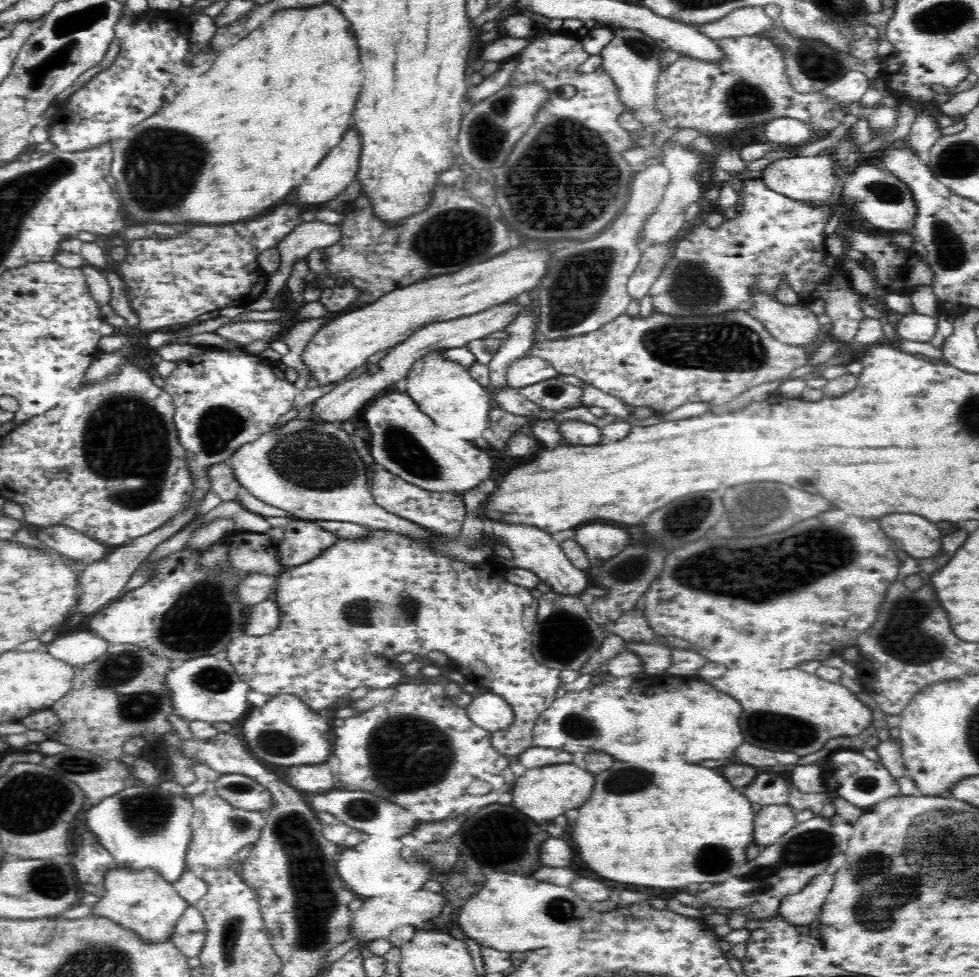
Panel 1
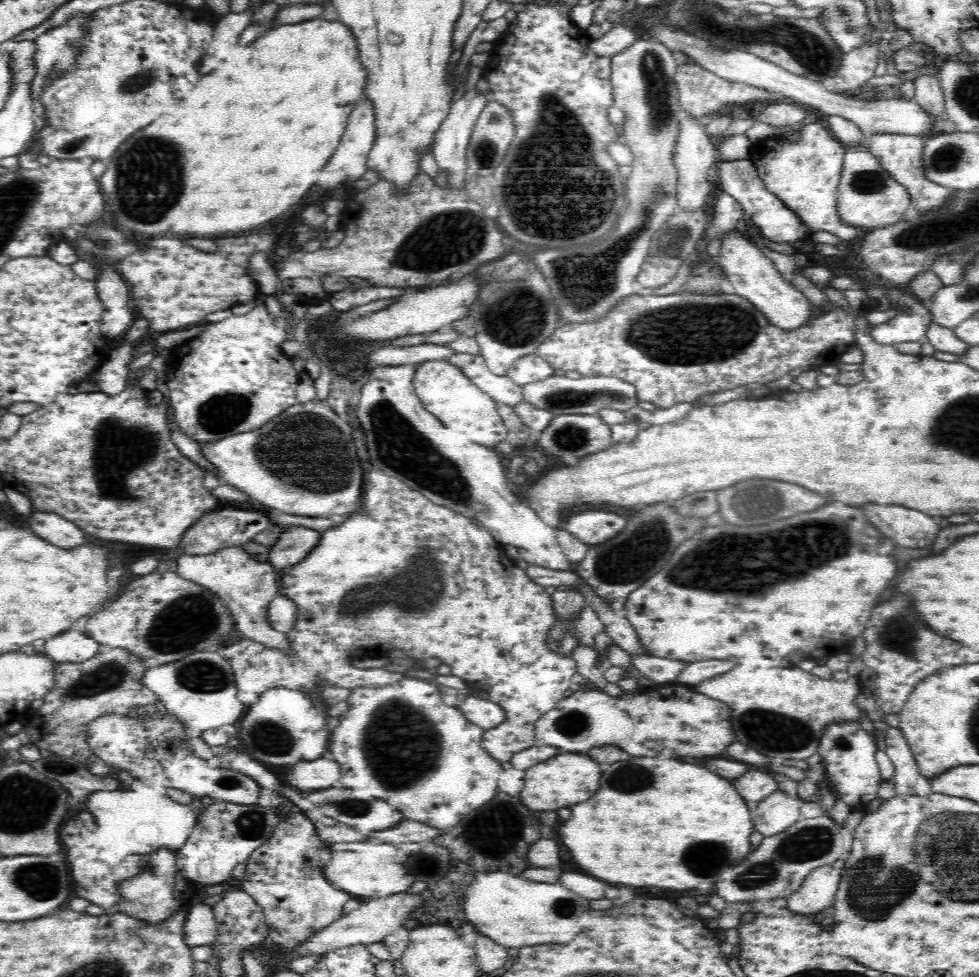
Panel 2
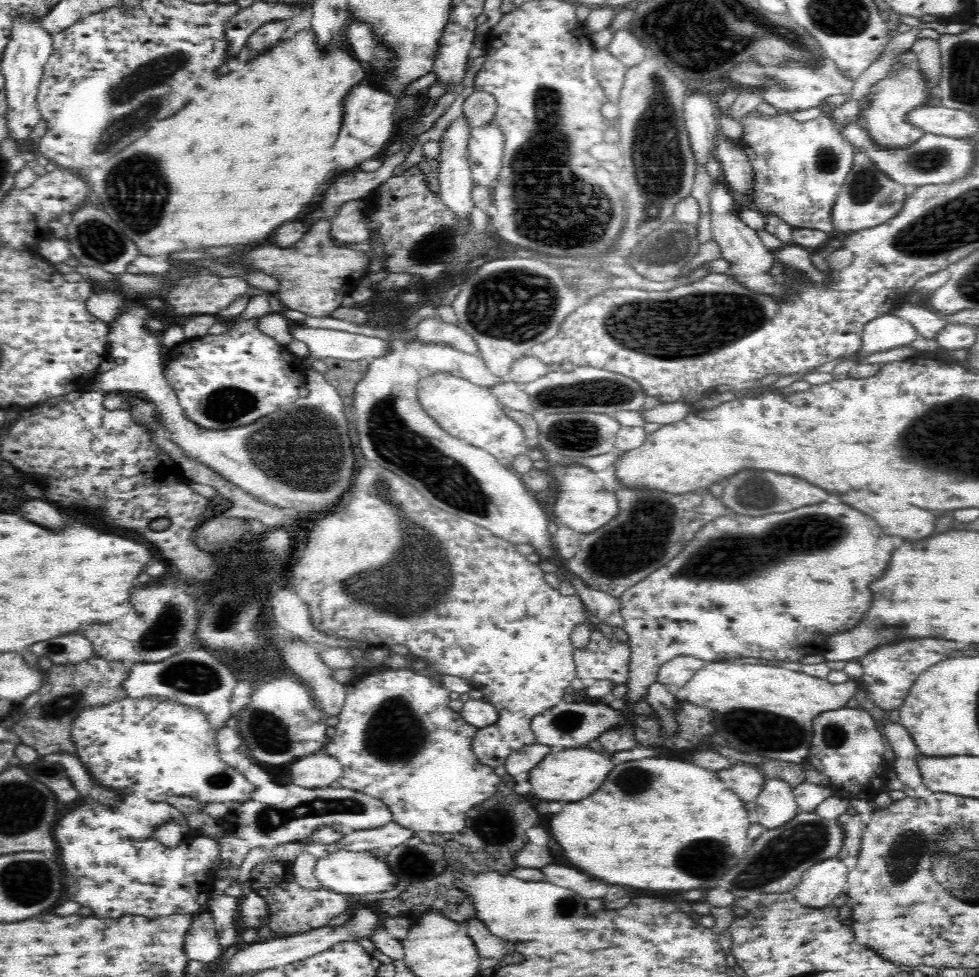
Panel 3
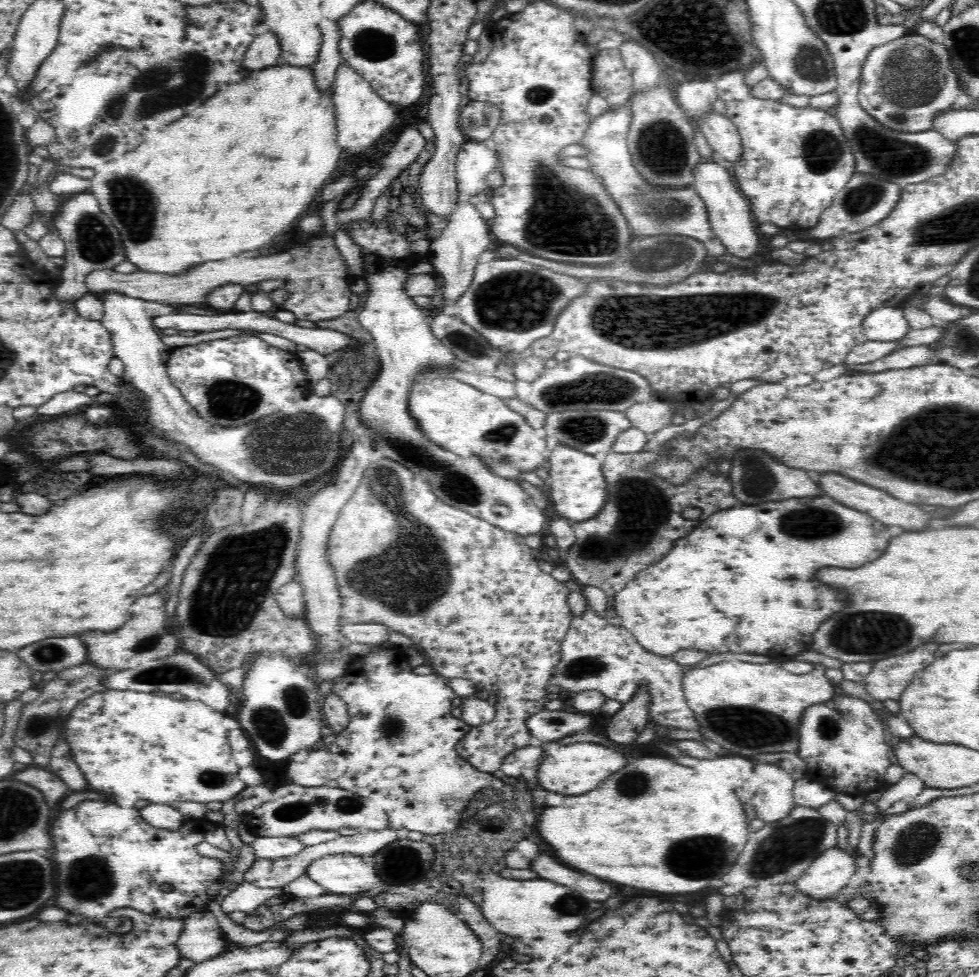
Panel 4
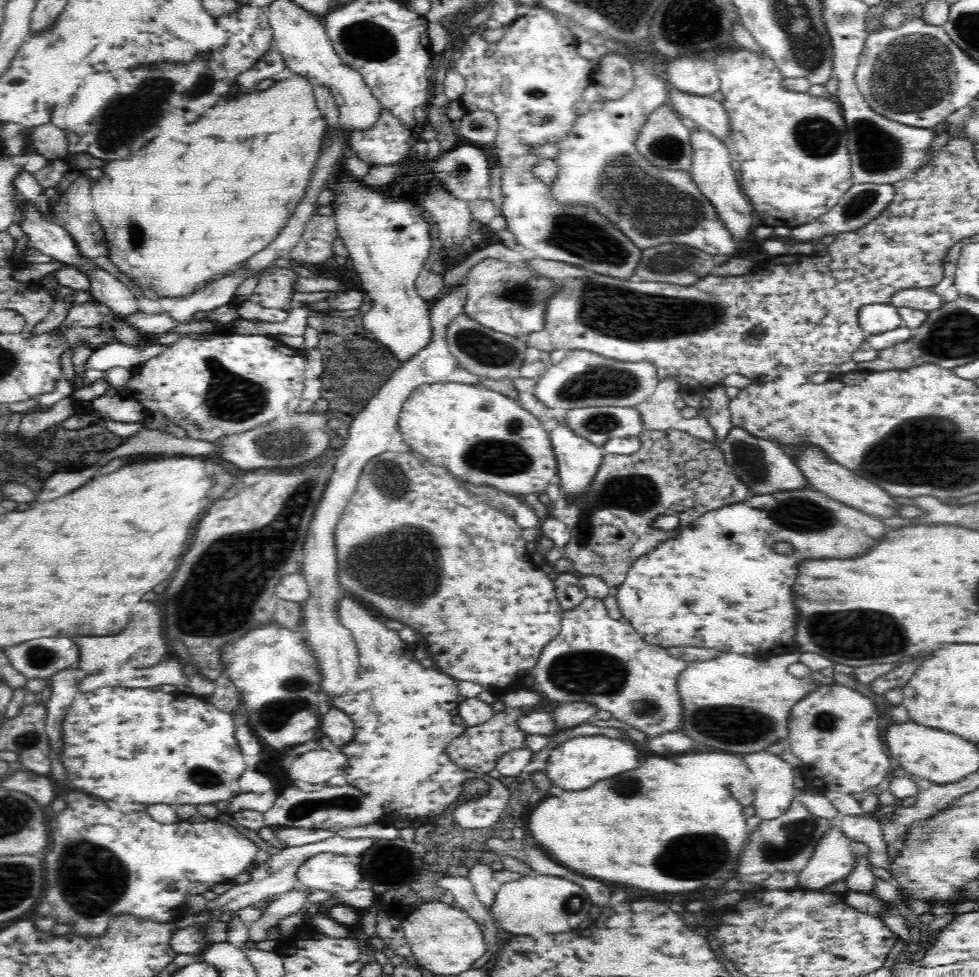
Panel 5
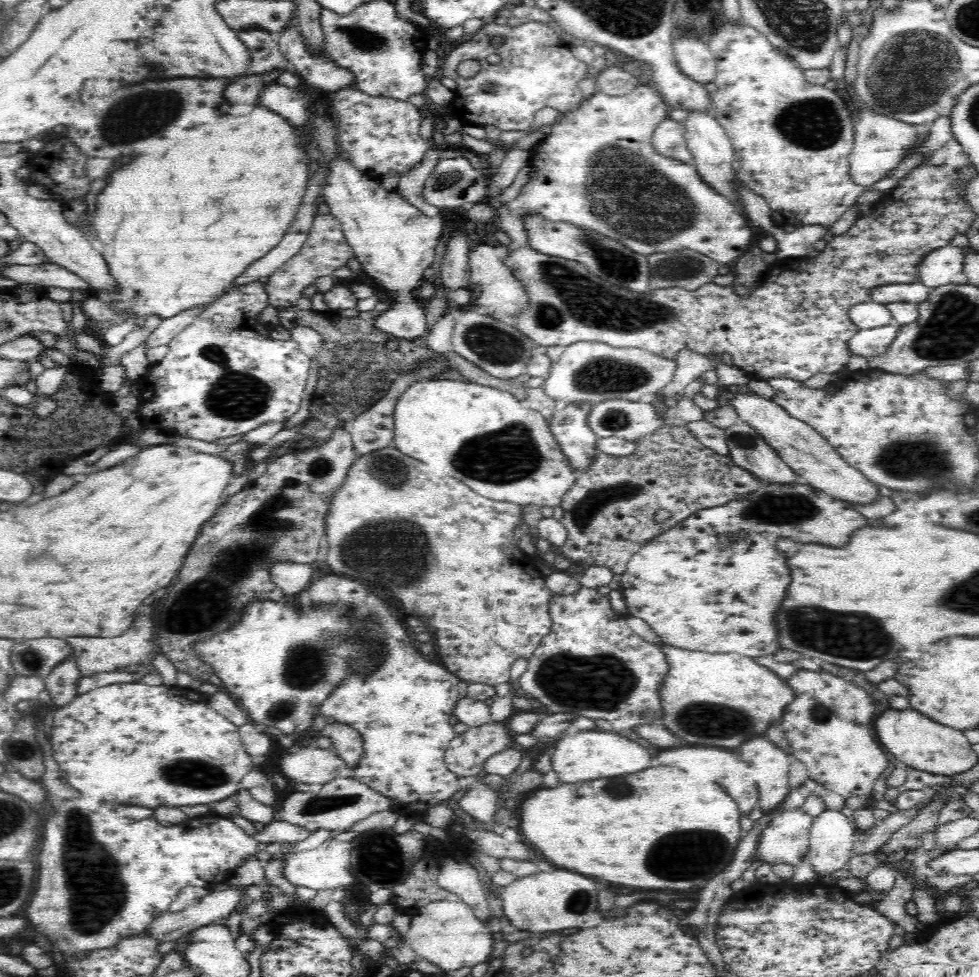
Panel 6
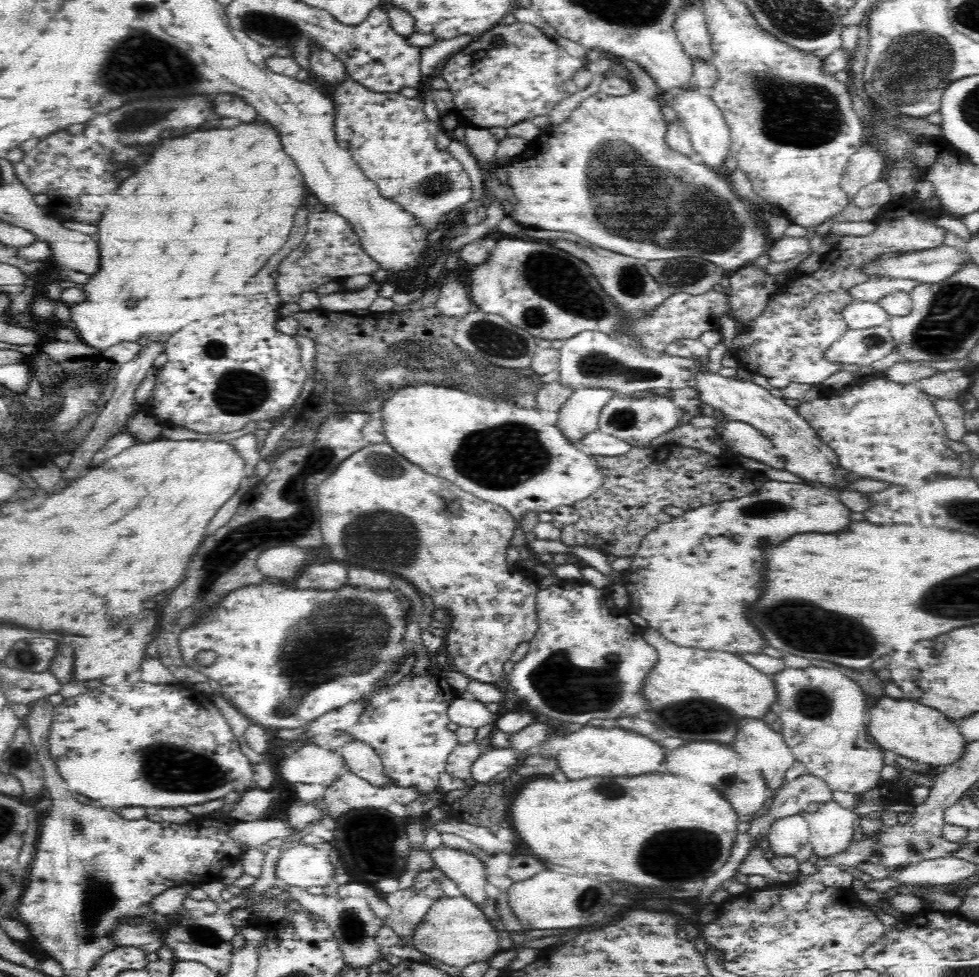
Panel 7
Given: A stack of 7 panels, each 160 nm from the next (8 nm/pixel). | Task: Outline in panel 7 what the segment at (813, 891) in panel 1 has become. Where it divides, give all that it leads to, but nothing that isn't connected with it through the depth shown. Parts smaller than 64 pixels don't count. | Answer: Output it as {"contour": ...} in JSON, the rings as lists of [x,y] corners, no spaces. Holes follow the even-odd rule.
{"contour":[[[837,801],[820,803],[816,812],[804,818],[809,826],[809,842],[814,855],[832,858],[844,852],[854,840],[854,822],[859,820],[853,810],[848,810]]]}

